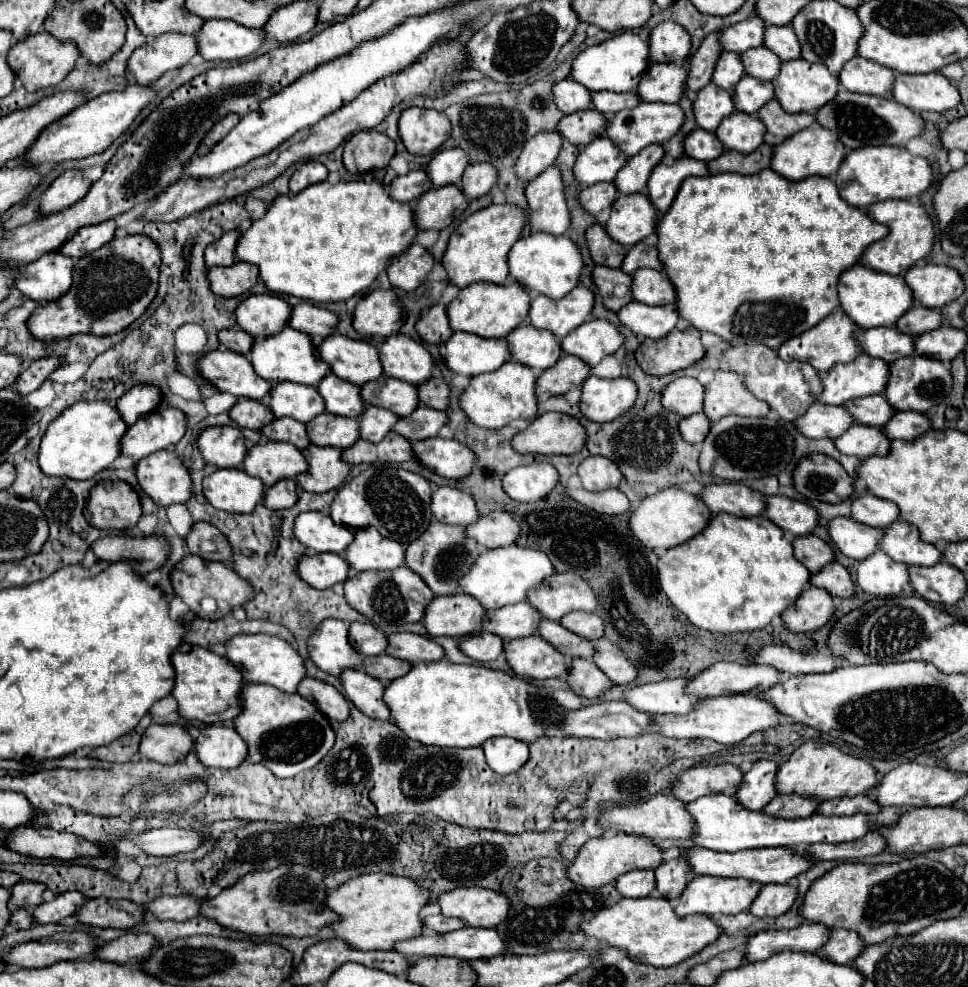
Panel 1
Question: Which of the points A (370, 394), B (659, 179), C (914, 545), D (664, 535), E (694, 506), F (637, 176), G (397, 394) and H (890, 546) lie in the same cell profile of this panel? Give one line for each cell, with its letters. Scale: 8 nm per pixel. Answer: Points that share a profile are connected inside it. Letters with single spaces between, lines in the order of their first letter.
A G
B
C H
D E
F

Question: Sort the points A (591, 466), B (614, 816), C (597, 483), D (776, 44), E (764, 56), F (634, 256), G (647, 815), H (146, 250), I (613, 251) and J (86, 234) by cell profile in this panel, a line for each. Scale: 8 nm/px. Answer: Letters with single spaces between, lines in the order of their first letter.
A C
B G
D
E
F
H
I
J

